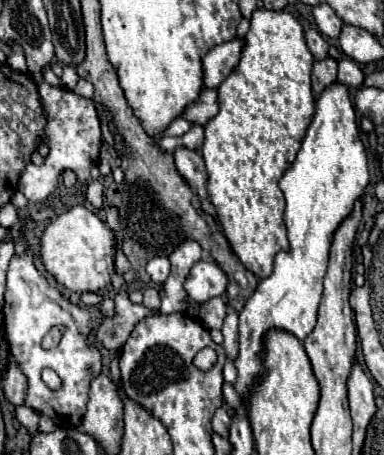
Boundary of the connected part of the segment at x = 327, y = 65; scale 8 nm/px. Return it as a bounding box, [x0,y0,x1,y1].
[312,58,336,96]

